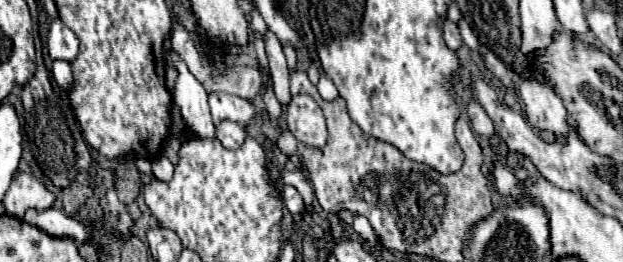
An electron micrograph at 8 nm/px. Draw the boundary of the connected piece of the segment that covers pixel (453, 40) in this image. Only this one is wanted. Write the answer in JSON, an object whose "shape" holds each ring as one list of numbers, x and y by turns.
{"shape":[[453,21,443,23,443,39,445,39,447,47,451,47,451,49,459,49,463,45,463,37,459,33,459,27]]}

